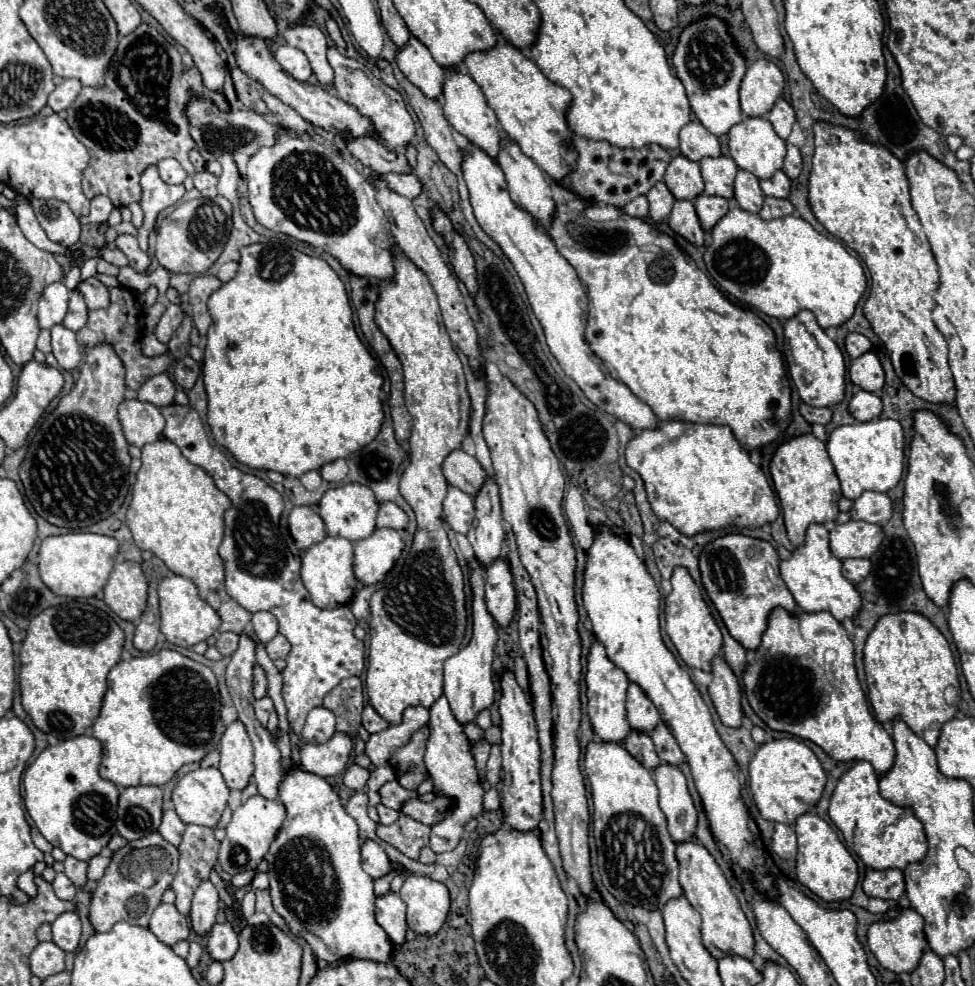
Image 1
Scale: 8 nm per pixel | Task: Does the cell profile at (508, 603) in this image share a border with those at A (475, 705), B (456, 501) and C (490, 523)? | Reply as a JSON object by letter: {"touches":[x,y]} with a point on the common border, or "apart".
{"A":{"touches":[486,603]},"B":"apart","C":{"touches":[493,562]}}

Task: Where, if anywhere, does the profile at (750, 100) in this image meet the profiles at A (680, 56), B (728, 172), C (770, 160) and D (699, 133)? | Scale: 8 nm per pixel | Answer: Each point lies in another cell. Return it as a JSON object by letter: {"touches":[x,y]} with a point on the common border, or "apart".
{"A":{"touches":[738,91]},"B":"apart","C":{"touches":[755,116]},"D":"apart"}

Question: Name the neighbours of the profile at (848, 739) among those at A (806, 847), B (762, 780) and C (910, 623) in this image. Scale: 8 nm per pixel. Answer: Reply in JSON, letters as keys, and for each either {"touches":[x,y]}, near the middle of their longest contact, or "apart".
{"A":"apart","B":{"touches":[800,738]},"C":{"touches":[872,710]}}

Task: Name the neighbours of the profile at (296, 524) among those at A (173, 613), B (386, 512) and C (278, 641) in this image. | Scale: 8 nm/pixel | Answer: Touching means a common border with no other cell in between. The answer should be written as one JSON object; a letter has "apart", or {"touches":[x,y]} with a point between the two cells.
{"A":"apart","B":"apart","C":"apart"}

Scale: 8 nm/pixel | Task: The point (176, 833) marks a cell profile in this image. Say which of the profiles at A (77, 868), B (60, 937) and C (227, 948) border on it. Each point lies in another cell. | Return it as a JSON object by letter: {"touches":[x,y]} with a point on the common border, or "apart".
{"A":"apart","B":"apart","C":"apart"}

